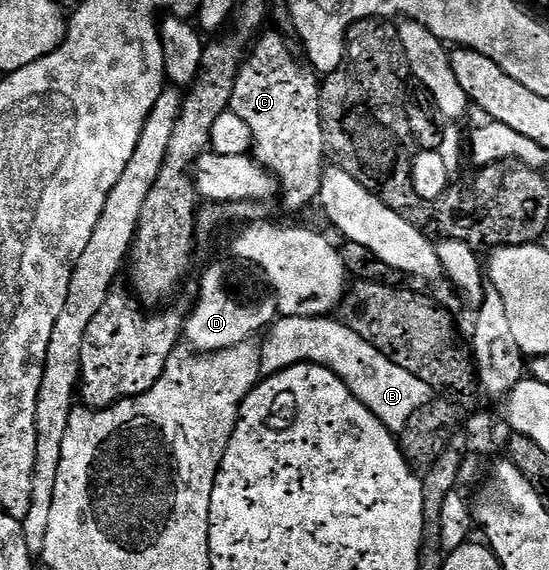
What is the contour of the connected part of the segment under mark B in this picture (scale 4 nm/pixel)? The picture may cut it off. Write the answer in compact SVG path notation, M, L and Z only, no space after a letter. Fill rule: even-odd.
M332 316L322 318L285 318L277 317L271 326L267 327L263 335L264 342L260 346L260 372L267 376L276 374L291 366L297 366L303 362L309 362L315 366L326 368L337 374L354 392L387 430L399 432L406 428L406 420L422 408L422 404L431 402L434 395L432 389L422 380L418 380L406 368L398 368L378 348L366 344L358 332L346 328ZM265 337L265 338L264 338Z

